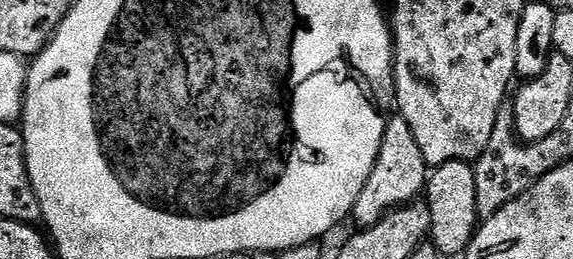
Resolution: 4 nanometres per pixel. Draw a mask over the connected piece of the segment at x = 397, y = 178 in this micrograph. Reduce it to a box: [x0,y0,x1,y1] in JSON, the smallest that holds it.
[350,117,429,229]

